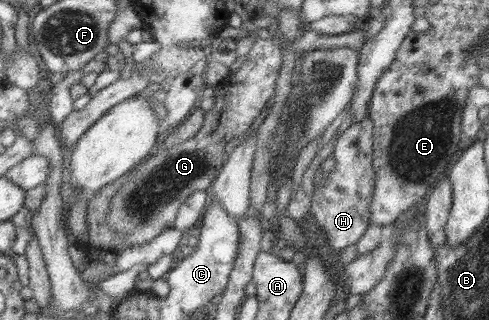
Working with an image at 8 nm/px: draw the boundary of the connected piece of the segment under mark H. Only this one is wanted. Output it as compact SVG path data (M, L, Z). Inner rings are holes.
M367 117L352 123L342 131L334 143L333 170L321 180L319 186L314 186L307 214L311 215L319 229L325 233L327 243L334 251L339 252L346 246L354 245L369 226L369 202L375 180L371 146L373 146L373 121Z

